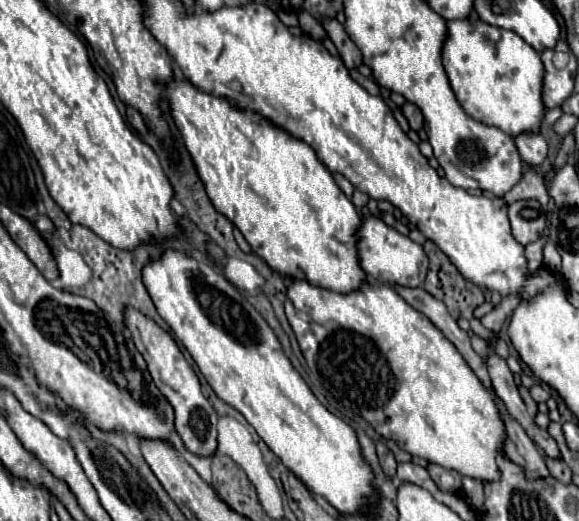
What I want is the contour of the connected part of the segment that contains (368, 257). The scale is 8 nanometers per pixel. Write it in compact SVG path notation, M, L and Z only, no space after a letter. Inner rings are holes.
M367 218L363 220L363 226L359 228L359 260L361 268L387 284L403 284L403 286L421 286L427 274L427 256L423 252L423 246L413 242L409 236L399 234L397 230L389 228L383 220L379 218Z

